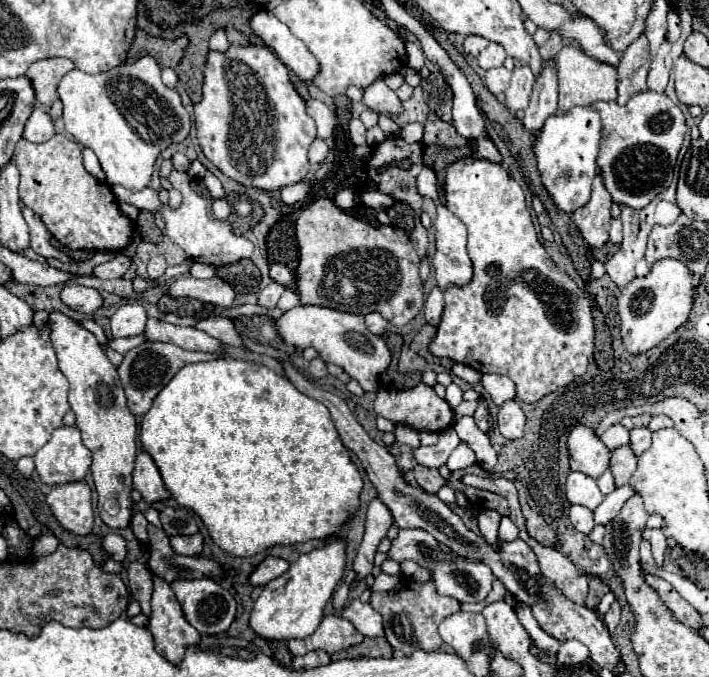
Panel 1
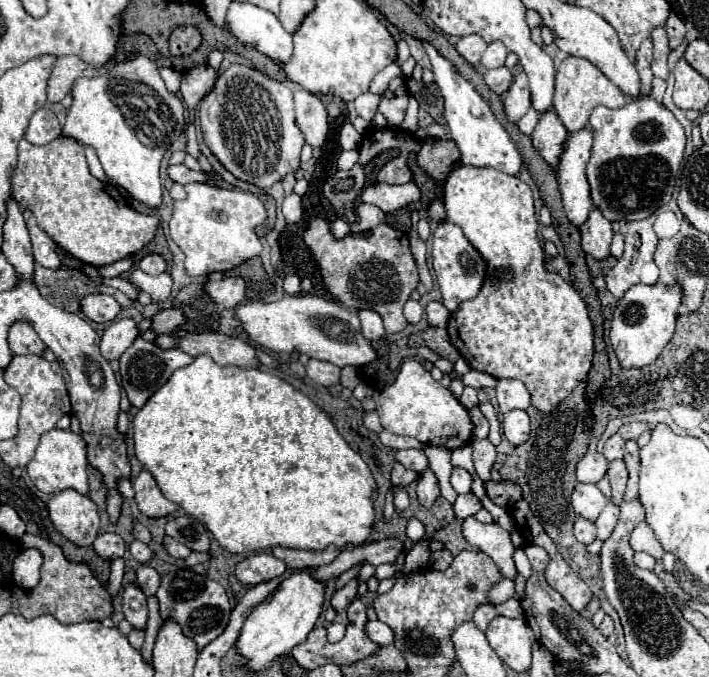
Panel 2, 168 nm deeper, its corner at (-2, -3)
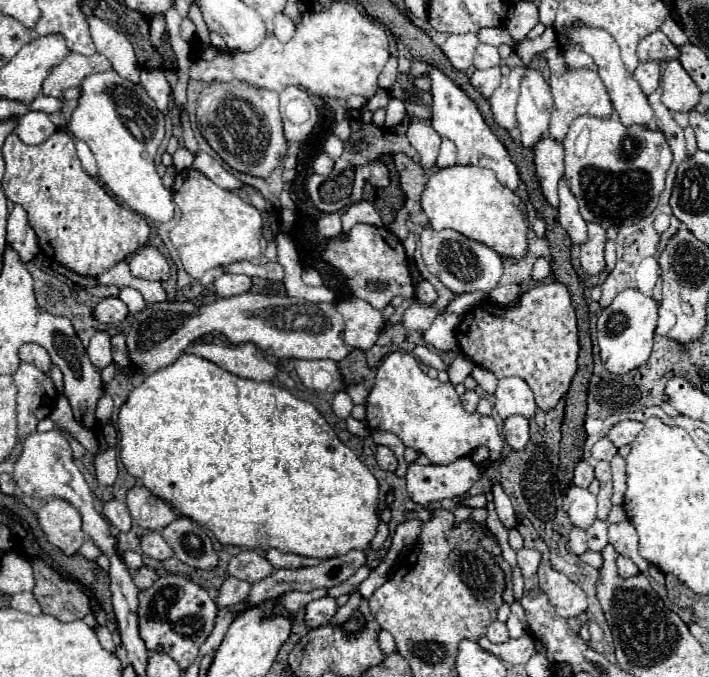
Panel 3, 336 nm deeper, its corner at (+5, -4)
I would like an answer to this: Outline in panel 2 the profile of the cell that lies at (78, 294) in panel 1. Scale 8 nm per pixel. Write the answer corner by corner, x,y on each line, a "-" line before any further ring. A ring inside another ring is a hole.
97,293
97,295
87,295
81,301
81,309
83,309
83,313
91,321
95,321
95,323
107,323
107,321
113,321
119,315
121,305
111,295

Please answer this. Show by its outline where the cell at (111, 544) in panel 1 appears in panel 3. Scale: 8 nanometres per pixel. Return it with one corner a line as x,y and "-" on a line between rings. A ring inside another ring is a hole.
86,538
84,544
82,544
82,548
80,548
80,554
82,554
84,558
88,558
88,560
96,560
102,552
100,552
100,548
94,544
92,538

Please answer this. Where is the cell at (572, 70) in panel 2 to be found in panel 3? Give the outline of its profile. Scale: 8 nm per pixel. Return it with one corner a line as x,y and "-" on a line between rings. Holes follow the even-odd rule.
560,46
550,48
544,52
544,56
548,58
548,66
550,66
550,88
552,88
552,96
554,96
554,108
552,108
552,116
550,116
550,136
554,140
562,140
572,124
574,118
578,116
610,116
614,112
612,108
612,100
608,96
608,90
604,88
600,76
596,74
596,70
590,68
580,68
574,70
566,64

